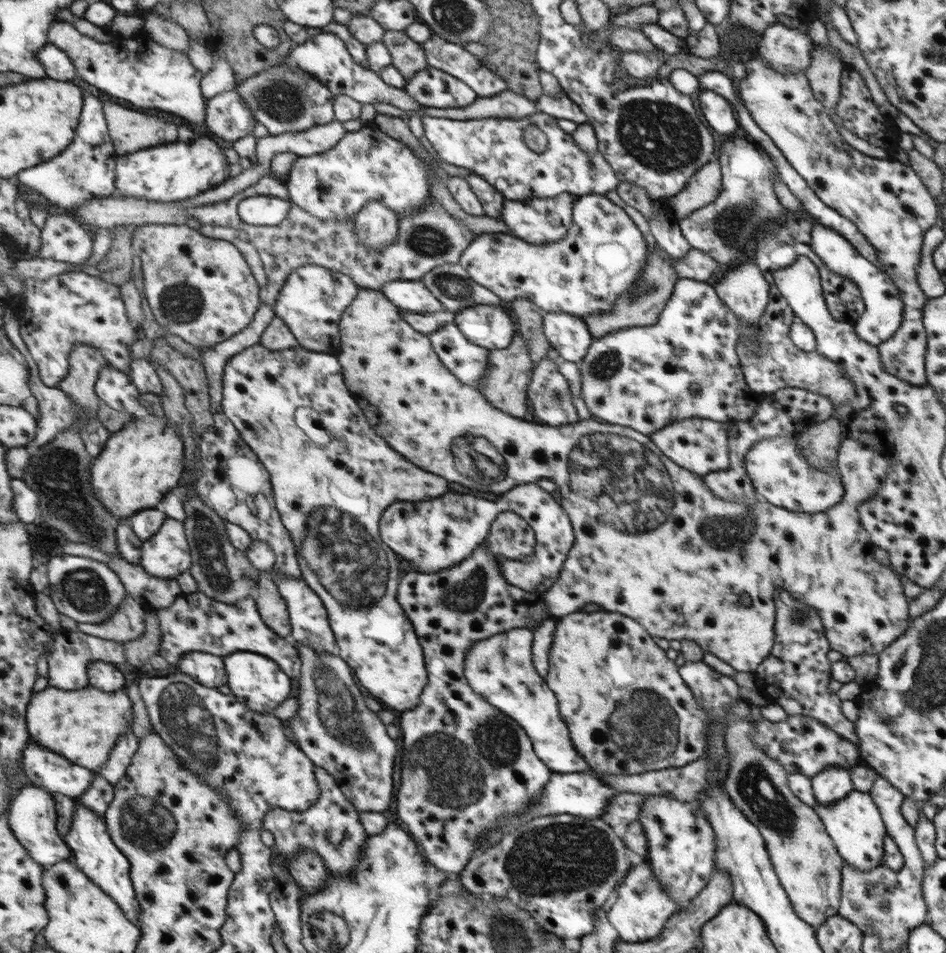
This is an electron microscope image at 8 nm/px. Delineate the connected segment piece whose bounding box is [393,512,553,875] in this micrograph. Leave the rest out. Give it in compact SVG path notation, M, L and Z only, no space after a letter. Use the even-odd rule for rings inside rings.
M504 512L490 532L490 544L479 547L461 564L442 568L440 572L414 572L403 574L397 588L398 603L405 612L410 612L414 620L414 631L422 645L427 683L420 695L418 707L410 715L397 721L402 742L402 760L400 760L400 782L394 813L413 834L424 852L428 862L437 870L459 875L468 866L470 858L486 843L490 829L498 826L502 817L522 814L530 810L534 801L542 798L546 786L549 786L553 772L544 764L533 748L533 741L518 721L506 714L500 714L485 697L478 695L468 685L464 676L466 652L478 640L503 634L516 628L533 628L533 622L551 618L549 605L537 592L526 592L510 584L502 576L502 568L494 560L494 554L502 554L507 559L522 561L535 554L536 533L515 513Z

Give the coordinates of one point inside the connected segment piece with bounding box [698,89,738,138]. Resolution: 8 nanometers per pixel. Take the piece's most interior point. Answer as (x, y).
(717, 111)

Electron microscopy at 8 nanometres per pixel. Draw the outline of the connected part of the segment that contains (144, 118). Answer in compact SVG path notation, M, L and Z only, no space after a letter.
M104 102L114 145L120 156L178 143L178 126L166 122L166 115Z

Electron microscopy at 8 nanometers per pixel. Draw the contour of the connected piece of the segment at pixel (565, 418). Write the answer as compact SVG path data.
M546 356L546 360L541 360L534 368L527 391L534 416L543 424L557 427L580 419L574 408L570 384L558 372L558 362L552 361L552 356Z

